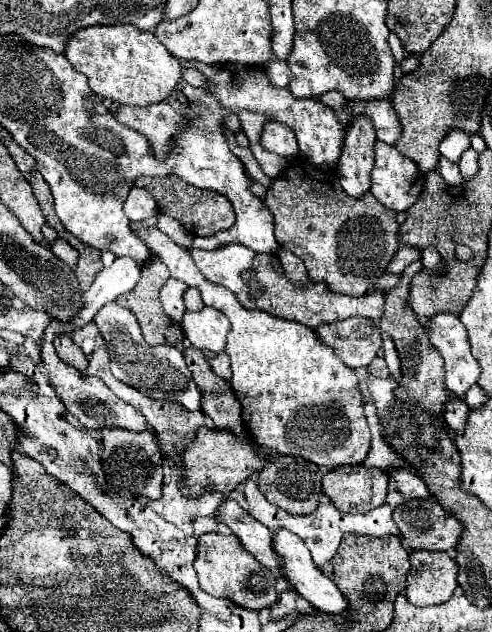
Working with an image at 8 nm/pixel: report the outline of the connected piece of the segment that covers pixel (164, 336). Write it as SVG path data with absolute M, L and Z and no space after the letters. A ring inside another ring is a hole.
M153 256L149 262L143 262L141 266L141 278L137 282L137 286L129 292L129 294L123 294L117 304L131 310L133 316L137 318L139 326L141 326L141 332L147 340L147 344L151 346L157 346L157 344L167 344L167 346L179 346L181 340L183 340L183 332L181 332L181 326L179 322L175 322L173 318L169 318L163 308L161 308L161 302L159 302L159 290L163 288L163 284L167 282L169 278L169 270L167 266L157 258ZM161 326L161 328L159 328Z

